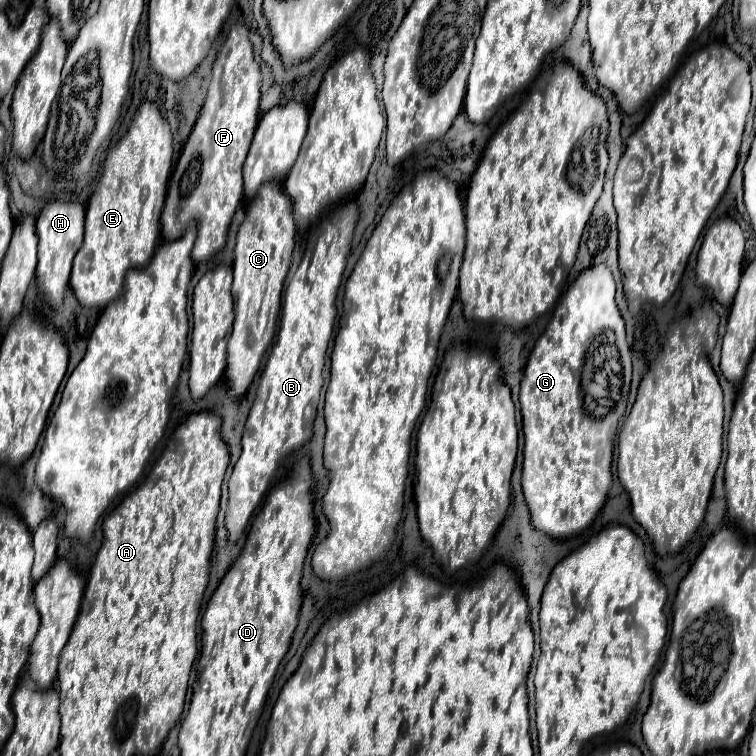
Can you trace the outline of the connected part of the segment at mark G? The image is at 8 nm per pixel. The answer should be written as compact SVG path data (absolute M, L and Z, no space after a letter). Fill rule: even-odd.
M592 265L586 271L582 271L578 275L578 279L568 287L568 291L560 297L556 311L552 315L550 325L546 327L546 331L542 333L542 337L536 341L528 365L524 369L524 379L522 379L522 387L520 387L520 405L522 405L522 423L524 423L524 471L522 471L522 489L524 489L524 497L526 503L530 507L530 515L532 515L532 525L534 529L554 537L554 539L562 539L562 537L572 537L580 531L584 531L600 513L600 509L604 507L604 501L608 497L608 489L612 487L612 451L614 451L614 437L616 437L616 429L618 423L626 411L628 405L628 391L630 391L630 379L632 379L632 359L630 359L630 347L626 341L626 329L624 329L624 319L618 311L618 305L614 301L614 293L616 293L616 283L614 277L610 273L610 269L606 265Z

